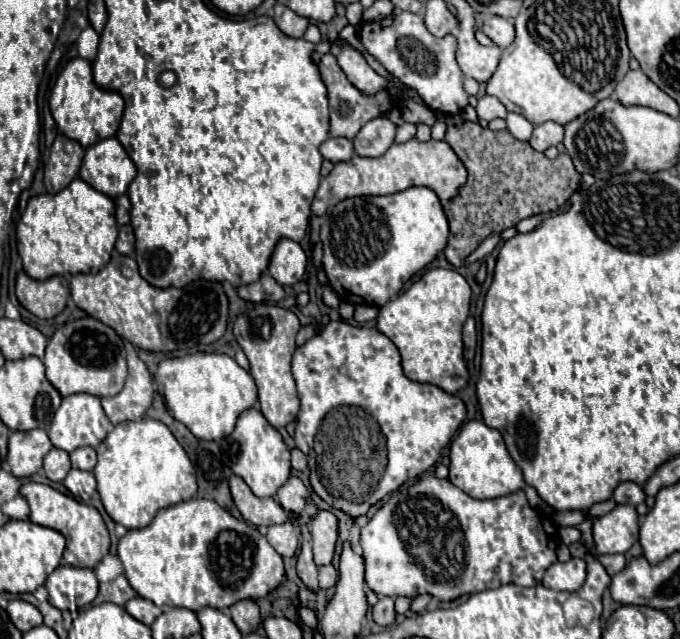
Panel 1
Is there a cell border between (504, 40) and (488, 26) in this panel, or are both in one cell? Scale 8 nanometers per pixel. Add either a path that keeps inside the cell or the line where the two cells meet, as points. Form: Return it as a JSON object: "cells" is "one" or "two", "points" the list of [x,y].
{"cells":"one","points":[[494,35]]}

